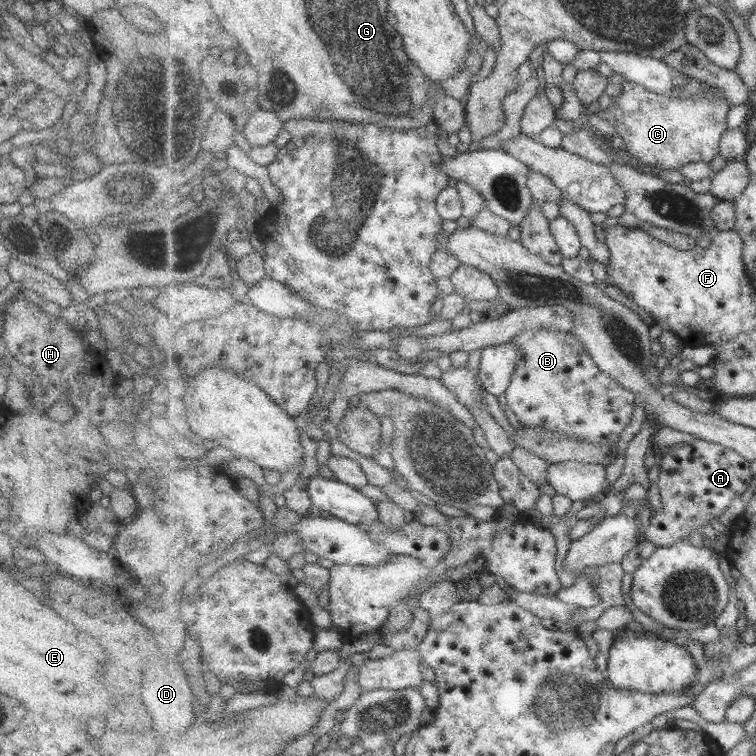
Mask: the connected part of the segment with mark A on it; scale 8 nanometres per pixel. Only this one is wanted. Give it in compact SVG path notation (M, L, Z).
M697 439L693 444L669 448L662 458L658 480L662 508L651 511L646 516L642 539L651 541L658 547L672 547L676 542L689 538L691 530L696 530L701 534L701 526L705 526L711 518L717 518L731 504L731 500L740 499L747 492L753 482L753 477L751 461L724 445Z

